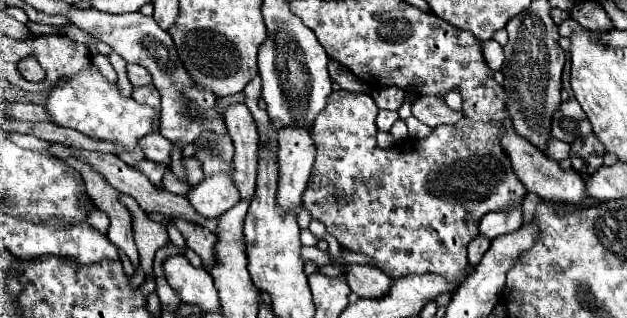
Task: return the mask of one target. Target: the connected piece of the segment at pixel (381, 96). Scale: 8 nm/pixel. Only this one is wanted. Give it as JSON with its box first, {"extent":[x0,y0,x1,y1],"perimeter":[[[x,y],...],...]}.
{"extent":[371,87,405,111],"perimeter":[[[385,87],[385,89],[375,89],[371,93],[373,101],[377,103],[379,109],[391,109],[391,111],[397,111],[403,103],[403,97],[405,93],[401,89],[395,89],[395,87]]]}

